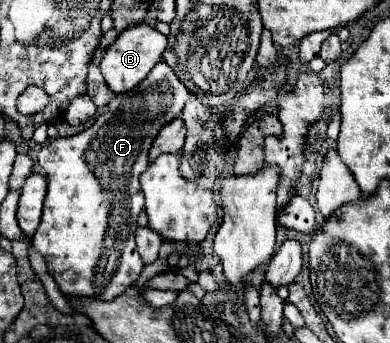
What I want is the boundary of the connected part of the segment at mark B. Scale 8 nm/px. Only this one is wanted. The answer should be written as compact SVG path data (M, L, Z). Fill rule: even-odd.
M137 23L127 27L125 31L121 31L119 39L115 39L115 43L105 51L99 69L109 85L109 89L113 93L125 93L131 91L137 83L141 83L147 73L153 69L153 65L157 65L157 61L161 61L161 55L167 47L167 37L161 35L155 27L147 25L147 23Z

